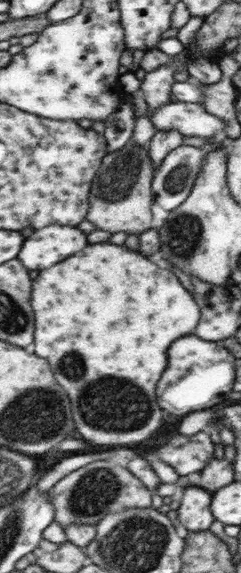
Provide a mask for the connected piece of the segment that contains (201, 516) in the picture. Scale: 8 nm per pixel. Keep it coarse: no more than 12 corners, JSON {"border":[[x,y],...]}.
{"border":[[185,488],[176,521],[185,533],[200,532],[215,518],[208,492]]}

